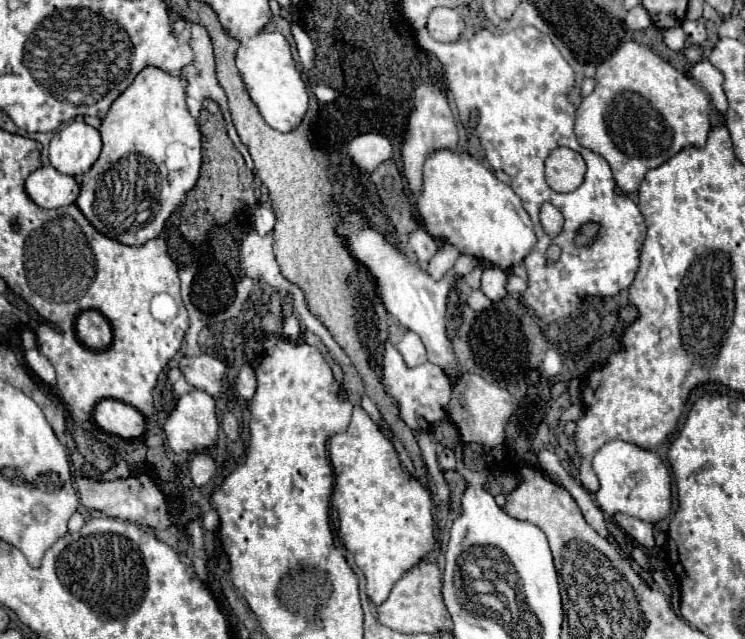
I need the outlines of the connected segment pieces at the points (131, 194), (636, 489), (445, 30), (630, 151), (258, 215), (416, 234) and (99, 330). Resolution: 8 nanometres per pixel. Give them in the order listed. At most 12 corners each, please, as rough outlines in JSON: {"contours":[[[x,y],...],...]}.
{"contours":[[[142,69],[102,121],[76,205],[162,233],[200,175],[186,81]],[[626,441],[592,459],[596,503],[646,523],[672,509],[672,477]],[[434,9],[428,31],[436,41],[456,43],[466,19],[456,9]],[[622,43],[576,109],[624,193],[716,113],[696,79]],[[254,209],[254,229],[262,237],[274,227],[272,209]],[[424,227],[408,235],[420,265],[438,251],[436,239]],[[82,311],[76,319],[80,341],[104,349],[112,329],[98,311]]]}

